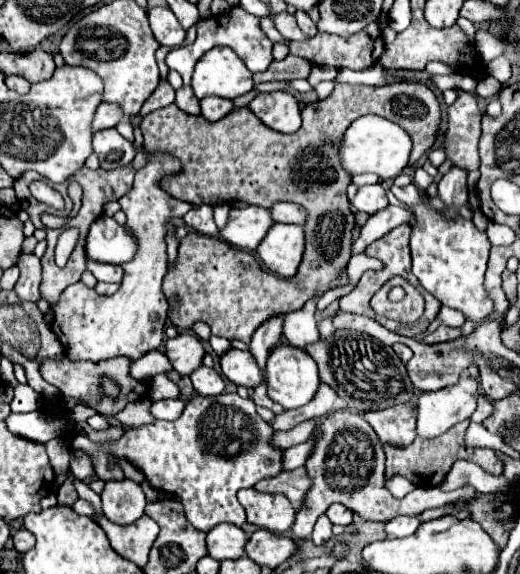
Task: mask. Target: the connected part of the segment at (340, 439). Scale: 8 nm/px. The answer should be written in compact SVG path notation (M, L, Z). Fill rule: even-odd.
M337 411L323 421L321 429L323 429L323 437L319 439L313 455L305 463L309 475L313 475L315 485L313 485L313 491L309 491L303 507L299 509L299 513L295 517L293 527L291 527L293 535L299 541L305 541L311 535L317 517L323 515L327 511L327 507L333 503L345 505L347 509L361 515L363 519L385 521L385 519L391 519L397 515L417 517L425 509L437 509L437 507L455 503L459 499L467 501L475 495L473 487L461 487L451 493L443 493L437 487L417 487L415 497L397 499L383 487L383 475L385 475L383 445L377 439L375 431L369 427L369 423L361 415L351 413L351 411Z

